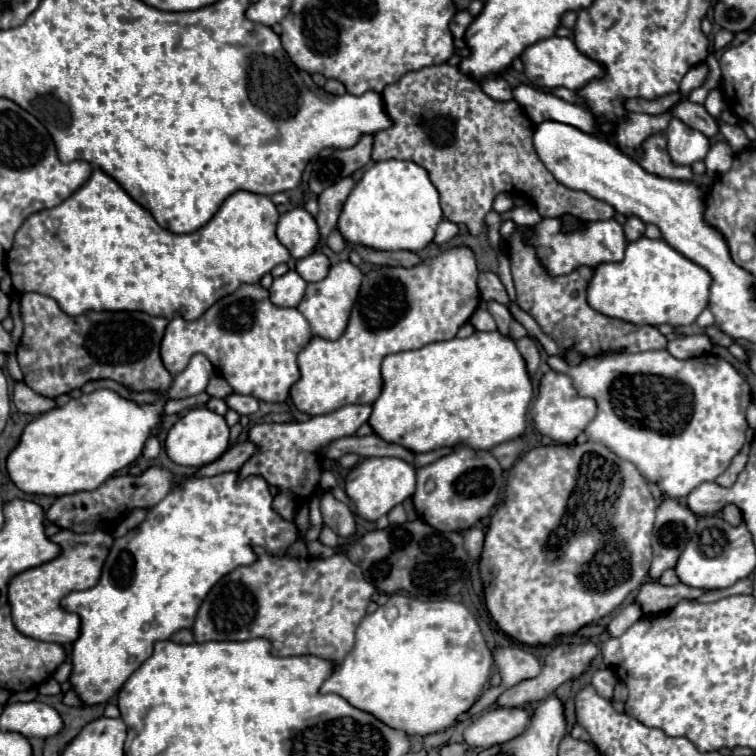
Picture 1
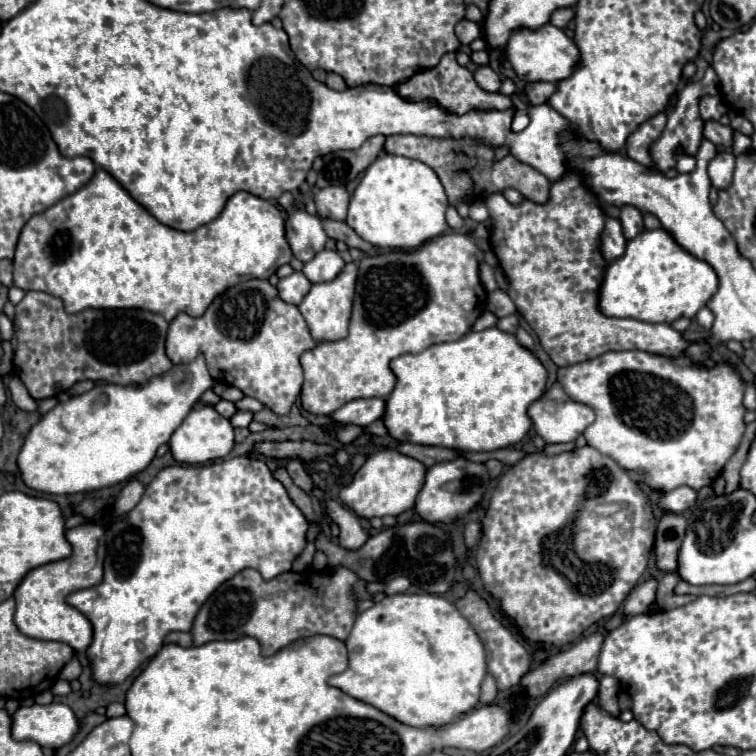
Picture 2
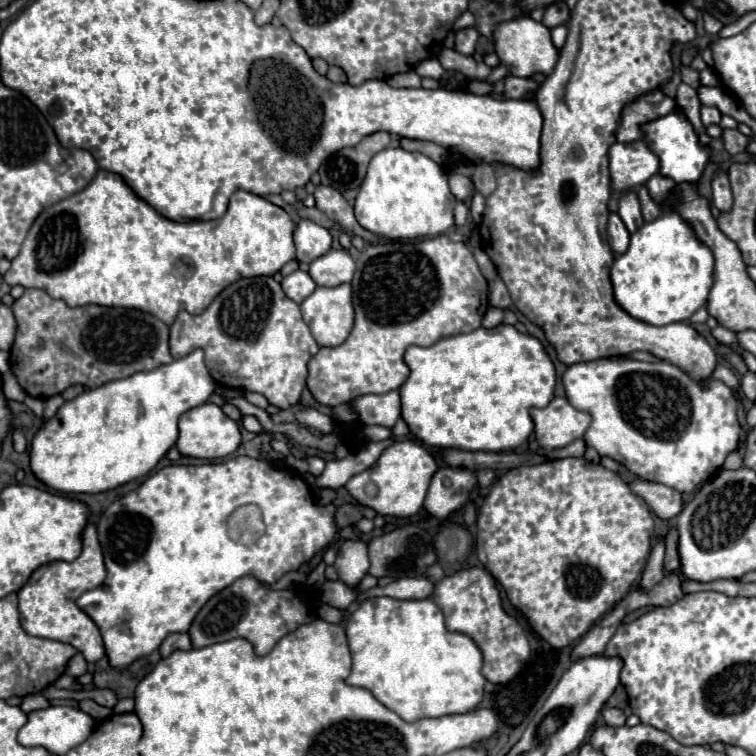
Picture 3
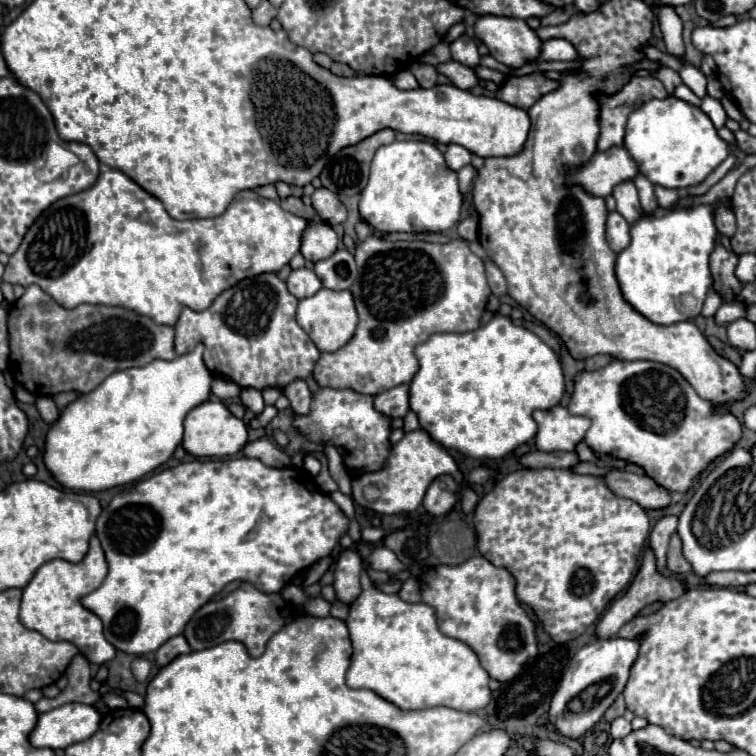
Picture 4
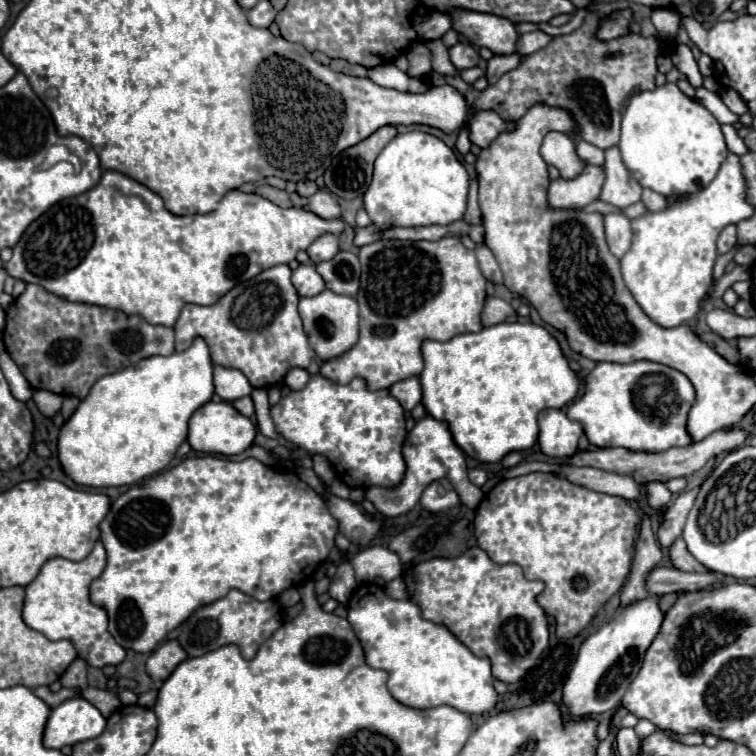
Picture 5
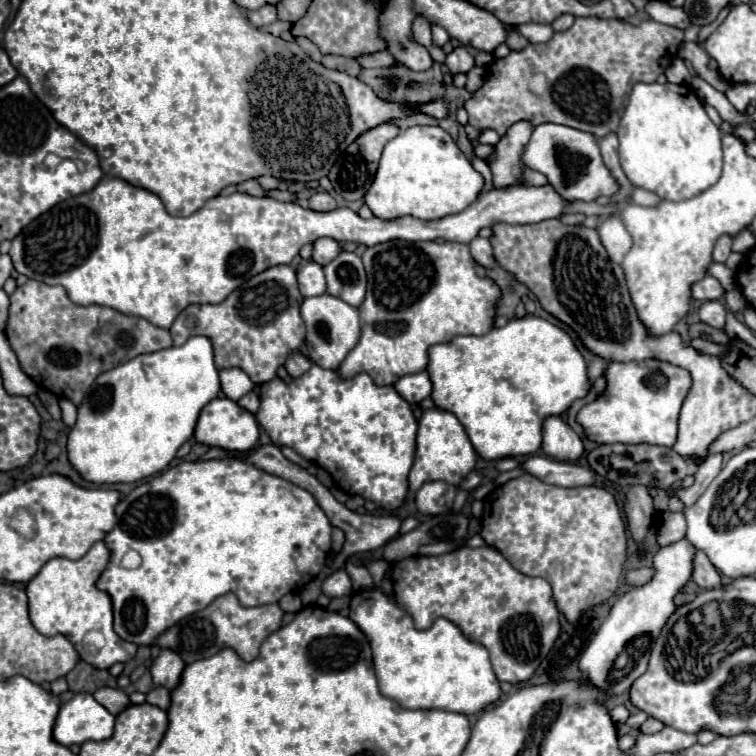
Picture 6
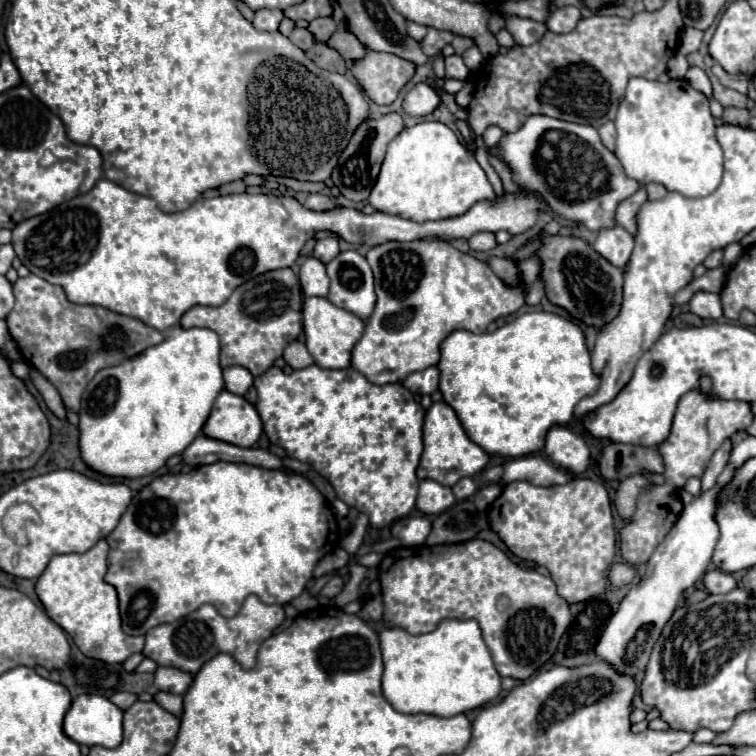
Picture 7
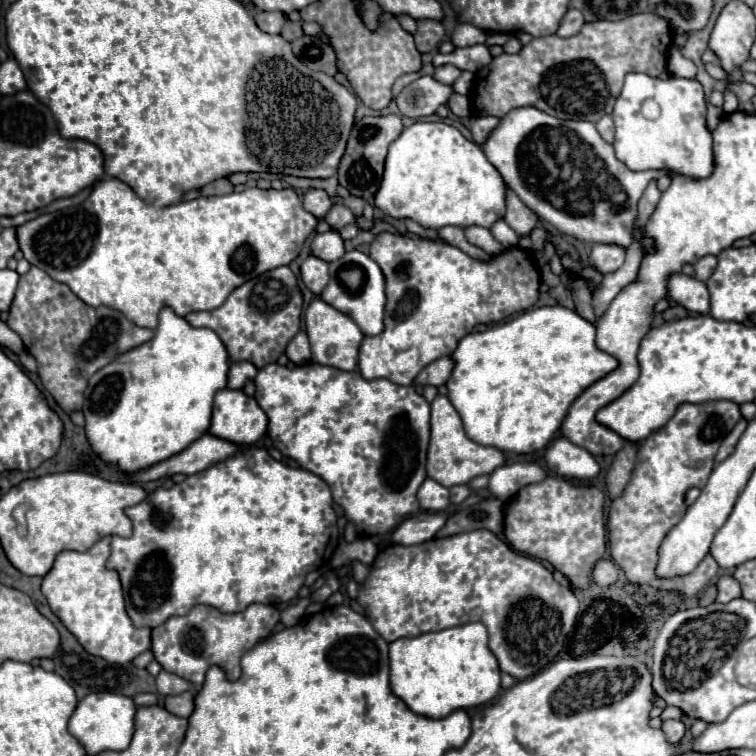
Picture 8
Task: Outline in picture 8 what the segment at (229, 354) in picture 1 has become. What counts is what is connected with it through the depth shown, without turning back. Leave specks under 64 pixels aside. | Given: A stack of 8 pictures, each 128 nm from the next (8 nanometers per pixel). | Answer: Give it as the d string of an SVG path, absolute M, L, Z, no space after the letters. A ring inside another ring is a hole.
M278 266L236 288L220 308L210 312L190 312L186 320L192 326L214 330L226 344L232 362L248 360L256 368L262 368L284 354L288 342L300 330L300 314L302 294L298 290L298 280L288 266Z

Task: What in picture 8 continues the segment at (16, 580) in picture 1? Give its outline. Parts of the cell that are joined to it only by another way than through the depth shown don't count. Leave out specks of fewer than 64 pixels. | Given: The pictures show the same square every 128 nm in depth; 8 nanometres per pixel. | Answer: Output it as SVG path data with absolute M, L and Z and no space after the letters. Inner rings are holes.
M110 536L100 538L86 552L60 552L52 570L44 576L42 594L50 610L84 644L86 652L110 664L128 664L138 654L150 650L150 628L138 628L128 618L118 572L106 568L108 556Z

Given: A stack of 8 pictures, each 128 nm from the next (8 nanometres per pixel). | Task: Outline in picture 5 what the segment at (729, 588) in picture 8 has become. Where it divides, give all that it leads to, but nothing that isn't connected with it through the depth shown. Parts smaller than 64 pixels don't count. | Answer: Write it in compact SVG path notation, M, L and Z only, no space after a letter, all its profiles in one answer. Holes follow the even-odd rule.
M678 538L672 548L670 548L670 558L672 558L672 564L674 568L682 570L682 572L710 572L706 566L702 566L686 548L684 540Z

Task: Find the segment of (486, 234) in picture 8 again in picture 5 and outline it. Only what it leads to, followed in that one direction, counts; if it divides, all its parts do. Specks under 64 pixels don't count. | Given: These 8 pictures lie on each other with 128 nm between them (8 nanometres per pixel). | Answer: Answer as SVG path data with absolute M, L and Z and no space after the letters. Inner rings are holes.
M480 242L480 244L476 244L474 252L476 252L476 258L478 258L478 264L480 264L480 270L482 270L484 278L494 282L494 284L500 284L502 272L500 272L500 266L498 266L494 254L490 252L490 248L484 242Z

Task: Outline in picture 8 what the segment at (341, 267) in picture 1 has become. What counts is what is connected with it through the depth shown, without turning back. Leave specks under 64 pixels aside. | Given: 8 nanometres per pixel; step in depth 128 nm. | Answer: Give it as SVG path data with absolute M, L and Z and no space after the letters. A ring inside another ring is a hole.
M316 298L308 306L304 322L306 322L310 346L312 346L312 362L322 366L332 366L338 370L356 370L358 348L360 348L360 342L364 340L364 334L360 332L360 328L350 316L344 316L330 304L324 304L320 298Z

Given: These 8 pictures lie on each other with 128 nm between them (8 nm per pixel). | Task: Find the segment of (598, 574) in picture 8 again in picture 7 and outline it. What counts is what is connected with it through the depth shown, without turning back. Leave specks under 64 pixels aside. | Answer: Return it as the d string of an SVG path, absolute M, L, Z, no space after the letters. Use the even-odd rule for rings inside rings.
M618 562L618 564L612 564L610 566L610 572L608 572L608 580L612 586L620 588L620 586L626 586L628 582L632 582L632 578L636 576L636 568L626 564L626 562Z

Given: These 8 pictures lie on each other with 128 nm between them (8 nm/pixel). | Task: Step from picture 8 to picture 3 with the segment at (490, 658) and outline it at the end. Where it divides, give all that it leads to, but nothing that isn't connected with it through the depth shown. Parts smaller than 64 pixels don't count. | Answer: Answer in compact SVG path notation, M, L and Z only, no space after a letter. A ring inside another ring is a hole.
M380 596L380 598L368 598L364 600L356 612L350 614L348 622L346 622L346 636L348 636L348 644L350 644L350 652L352 652L352 672L350 676L346 678L346 682L350 686L362 686L362 688L368 688L376 700L380 700L386 708L390 708L392 712L396 712L402 720L408 720L408 722L414 722L414 720L420 720L424 716L446 716L446 714L460 714L460 712L470 712L474 710L482 698L484 698L484 682L486 678L482 676L480 668L482 668L482 652L478 650L478 646L474 644L472 638L460 634L460 632L448 632L446 626L444 626L444 616L442 616L442 610L430 600L394 600L394 598L388 598L388 596Z

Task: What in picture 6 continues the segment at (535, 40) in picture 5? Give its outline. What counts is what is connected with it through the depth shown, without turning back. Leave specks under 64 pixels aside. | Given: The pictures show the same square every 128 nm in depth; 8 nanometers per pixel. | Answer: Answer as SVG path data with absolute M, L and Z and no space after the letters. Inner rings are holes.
M508 30L506 46L508 46L510 50L520 50L520 48L526 48L526 46L528 46L528 40L526 40L524 36L520 36L518 32L514 32L514 30Z

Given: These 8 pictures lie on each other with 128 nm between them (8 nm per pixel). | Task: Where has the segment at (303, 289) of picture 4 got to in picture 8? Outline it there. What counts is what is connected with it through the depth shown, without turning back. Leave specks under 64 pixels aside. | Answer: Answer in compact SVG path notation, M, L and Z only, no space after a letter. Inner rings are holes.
M308 256L300 266L300 276L306 288L310 288L314 294L320 294L328 284L328 262L316 256Z

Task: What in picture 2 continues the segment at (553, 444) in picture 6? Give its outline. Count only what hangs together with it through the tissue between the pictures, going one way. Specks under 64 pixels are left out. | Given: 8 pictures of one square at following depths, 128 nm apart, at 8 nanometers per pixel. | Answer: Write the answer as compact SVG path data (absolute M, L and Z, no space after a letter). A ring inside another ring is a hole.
M560 382L528 408L528 416L546 444L574 442L594 422L594 410L570 400Z

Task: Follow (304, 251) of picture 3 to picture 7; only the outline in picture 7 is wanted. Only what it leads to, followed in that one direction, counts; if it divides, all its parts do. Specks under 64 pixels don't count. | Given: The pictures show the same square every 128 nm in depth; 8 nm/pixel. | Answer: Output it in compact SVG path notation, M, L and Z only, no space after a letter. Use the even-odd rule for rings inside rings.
M322 238L314 246L314 258L318 258L324 264L334 260L338 256L338 252L340 252L340 248L338 248L338 240L336 238Z

